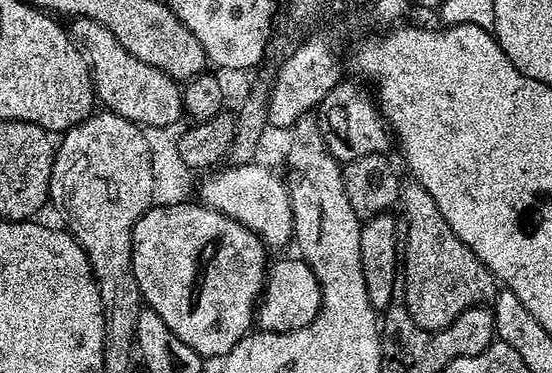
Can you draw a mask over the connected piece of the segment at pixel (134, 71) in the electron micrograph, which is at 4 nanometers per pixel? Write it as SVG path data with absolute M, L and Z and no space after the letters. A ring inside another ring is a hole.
M77 17L72 23L73 42L85 52L95 99L104 110L113 111L119 117L127 117L127 121L139 123L145 129L169 127L183 119L182 88L178 80L147 65L147 61L139 61L139 57L131 57L131 53L127 53L127 49L123 49L123 45L119 45L114 35L103 29L99 21Z

